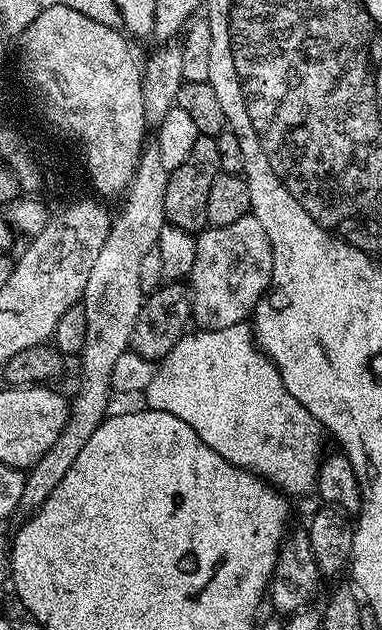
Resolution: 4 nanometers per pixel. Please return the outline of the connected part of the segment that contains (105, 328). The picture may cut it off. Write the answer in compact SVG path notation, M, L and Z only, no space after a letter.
M153 132L148 133L142 141L140 160L137 161L137 166L133 170L133 179L129 182L122 199L124 202L121 210L114 215L110 223L107 240L104 241L102 251L99 252L94 267L91 268L91 273L87 278L87 288L84 289L81 305L87 315L87 340L84 341L79 355L82 368L79 372L79 393L76 394L75 400L70 401L68 422L61 430L59 439L26 473L23 493L18 505L18 511L22 515L31 514L46 502L47 496L59 486L59 481L66 476L68 469L74 464L76 457L90 440L92 433L108 415L109 394L111 395L113 390L110 384L111 372L114 370L115 362L119 360L119 356L130 347L129 340L135 317L137 317L139 308L145 299L145 291L139 284L140 265L147 252L156 249L159 232L167 224L165 206L168 179L169 170L162 163L157 135Z

